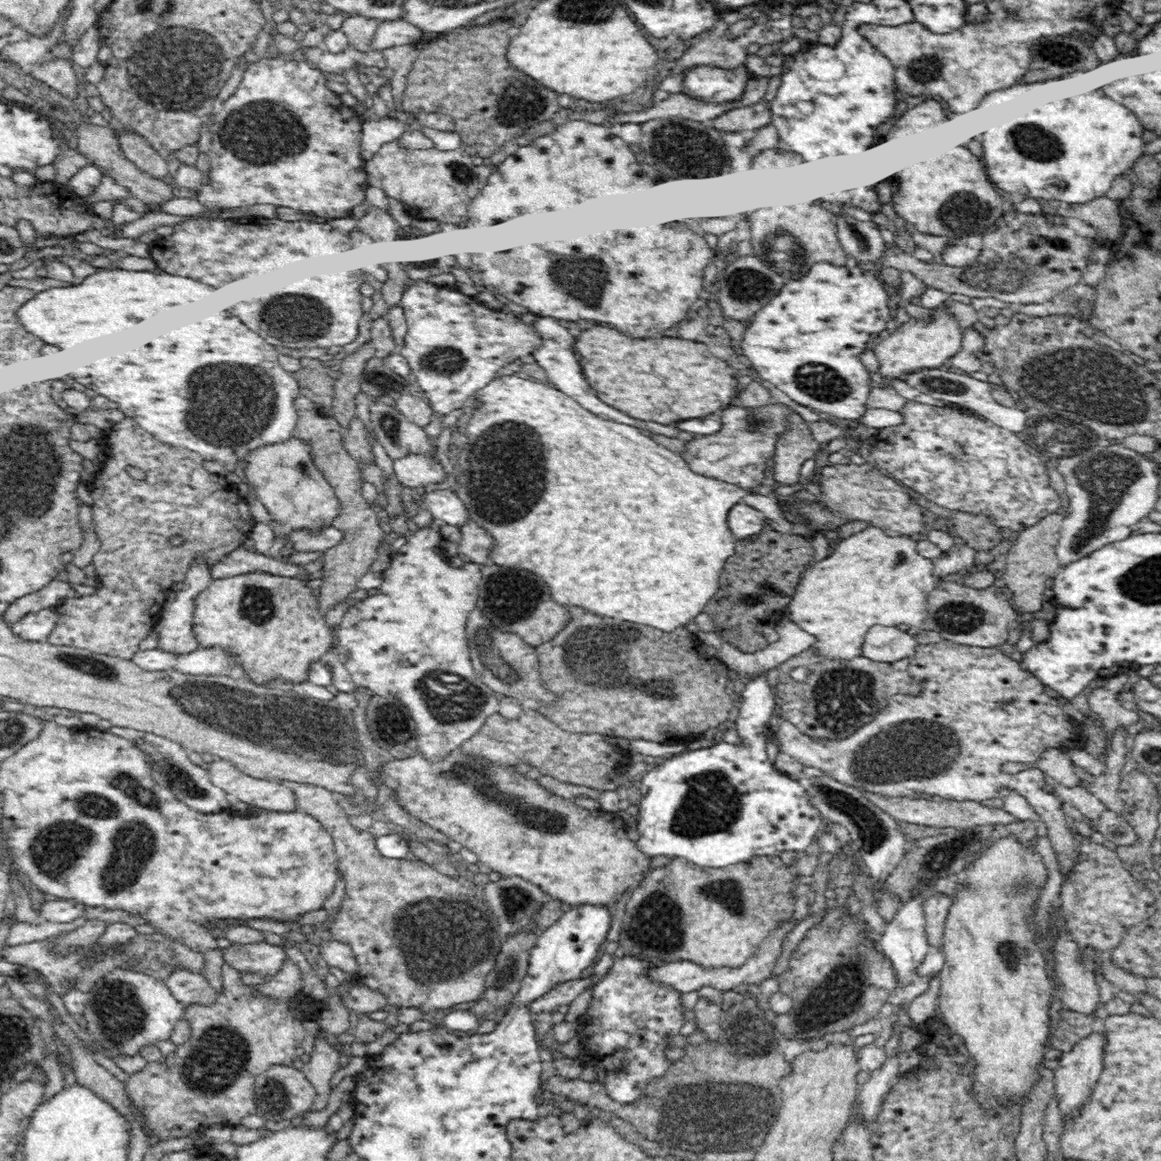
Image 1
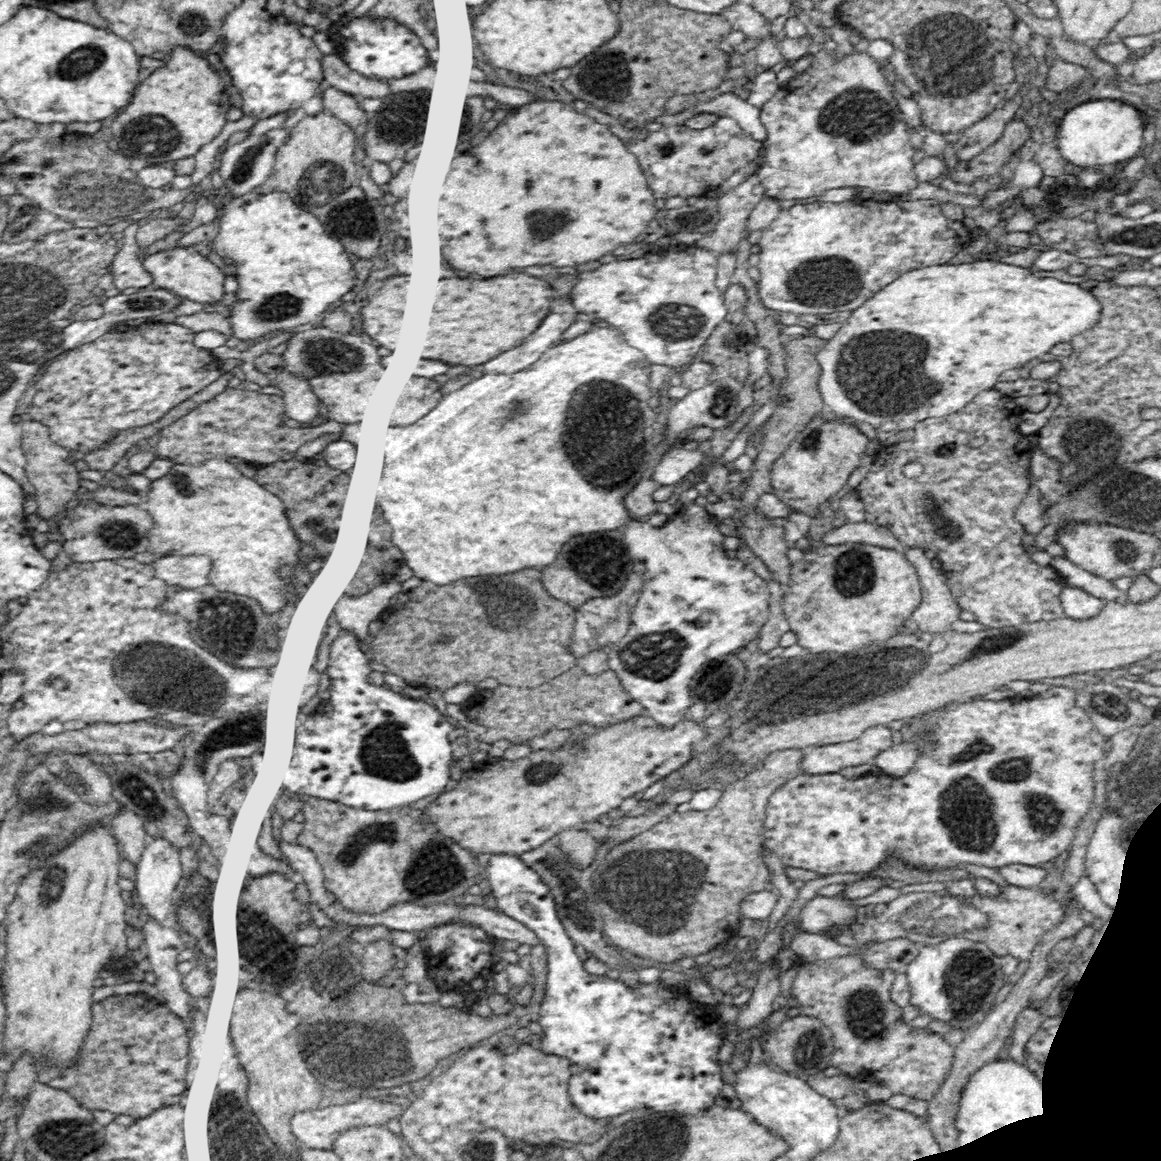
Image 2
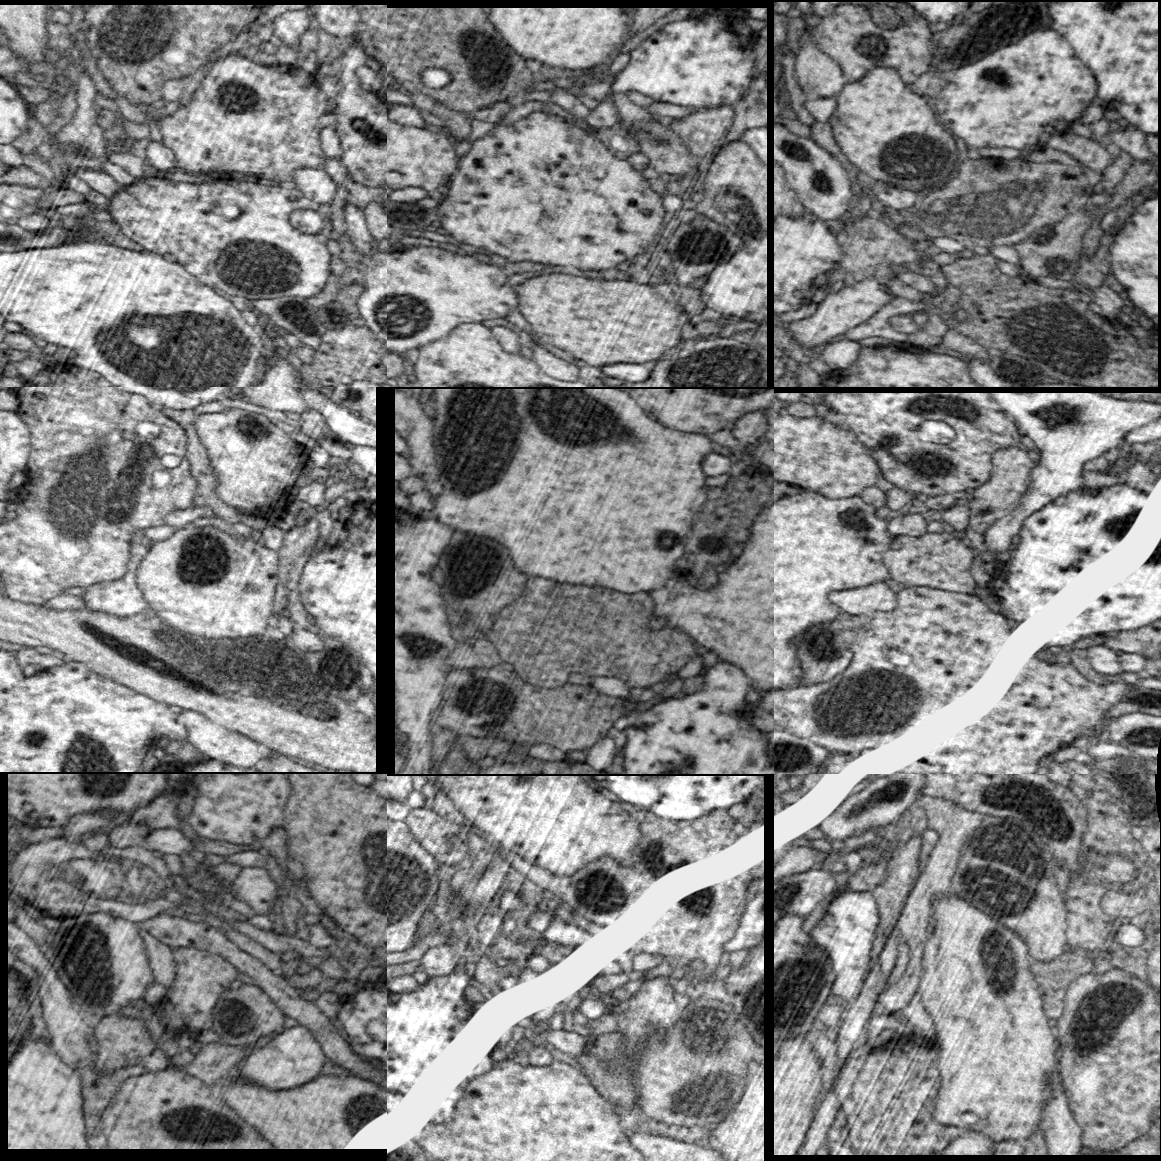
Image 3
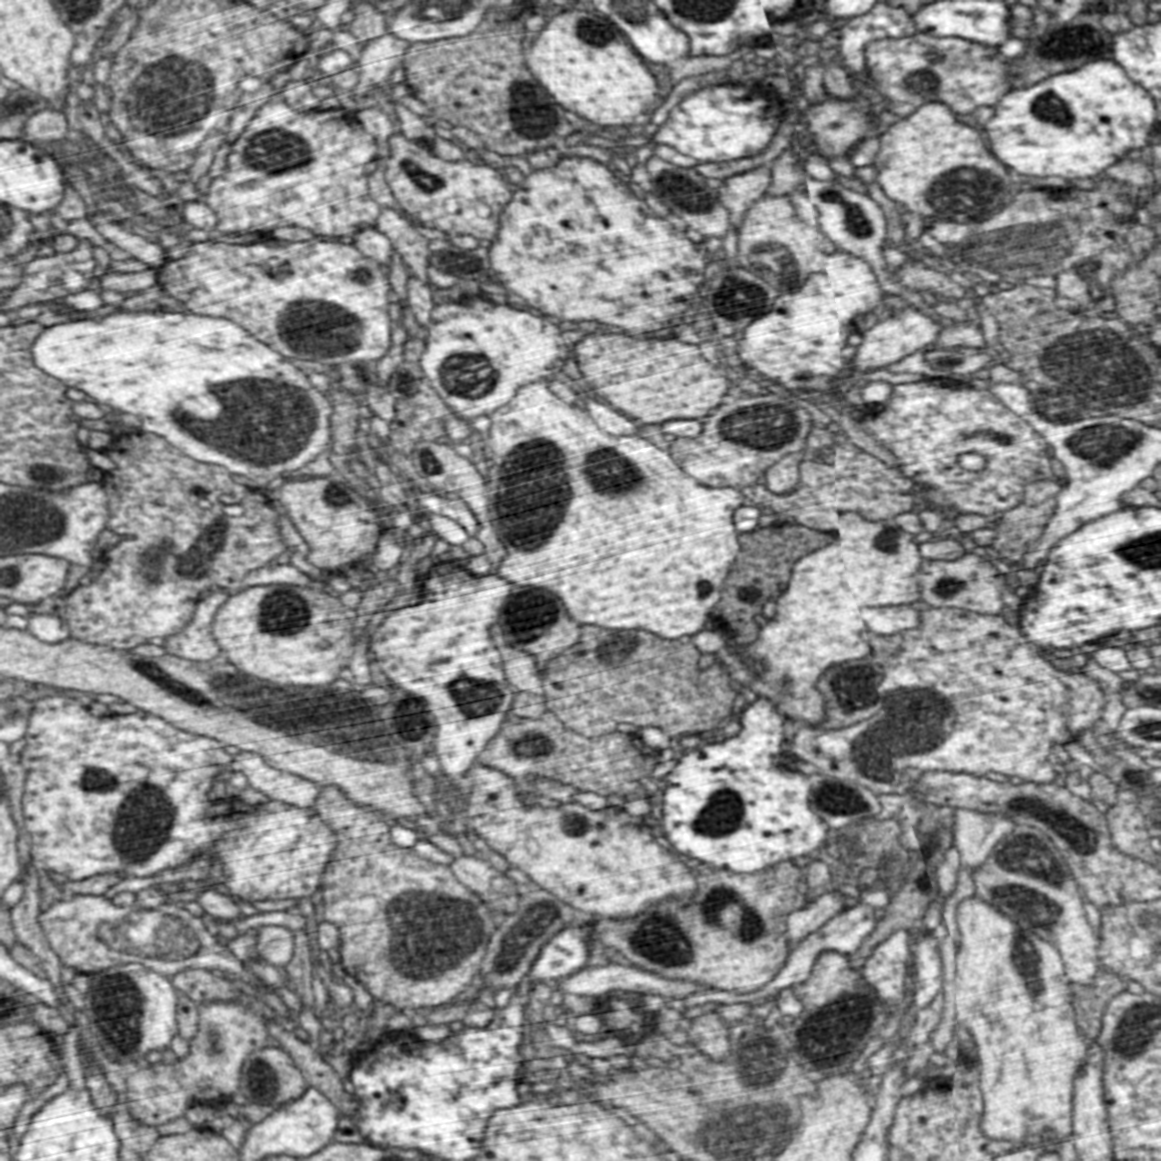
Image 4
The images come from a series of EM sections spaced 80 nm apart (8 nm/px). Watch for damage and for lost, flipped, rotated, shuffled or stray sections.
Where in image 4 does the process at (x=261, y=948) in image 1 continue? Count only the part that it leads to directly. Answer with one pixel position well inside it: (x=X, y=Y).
(x=275, y=945)

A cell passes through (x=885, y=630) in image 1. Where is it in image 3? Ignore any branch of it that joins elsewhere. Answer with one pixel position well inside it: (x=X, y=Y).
(x=878, y=597)

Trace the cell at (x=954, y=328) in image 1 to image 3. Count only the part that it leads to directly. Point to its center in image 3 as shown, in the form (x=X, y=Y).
(x=846, y=309)

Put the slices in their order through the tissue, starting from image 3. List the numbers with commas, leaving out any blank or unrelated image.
3, 4, 2, 1

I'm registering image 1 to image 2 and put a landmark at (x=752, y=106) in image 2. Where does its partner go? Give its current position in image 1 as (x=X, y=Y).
(x=373, y=124)

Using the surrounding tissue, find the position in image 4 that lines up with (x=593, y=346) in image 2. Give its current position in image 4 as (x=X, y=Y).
(x=541, y=404)

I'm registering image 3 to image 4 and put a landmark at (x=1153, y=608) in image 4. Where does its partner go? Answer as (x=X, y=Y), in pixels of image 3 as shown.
(x=1143, y=611)

